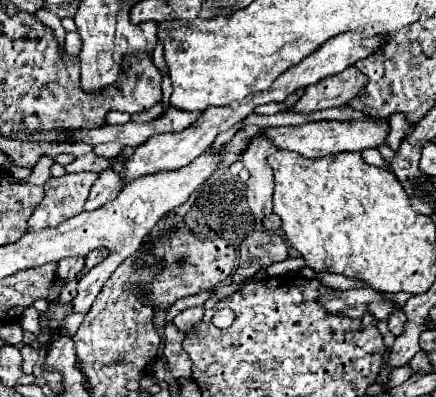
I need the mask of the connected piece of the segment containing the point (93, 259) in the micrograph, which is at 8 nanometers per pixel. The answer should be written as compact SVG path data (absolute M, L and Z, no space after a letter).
M93 249L85 259L87 259L87 263L85 263L85 267L83 267L83 277L95 267L95 265L99 265L101 261L105 261L107 259L107 255L109 255L109 251L107 249Z

